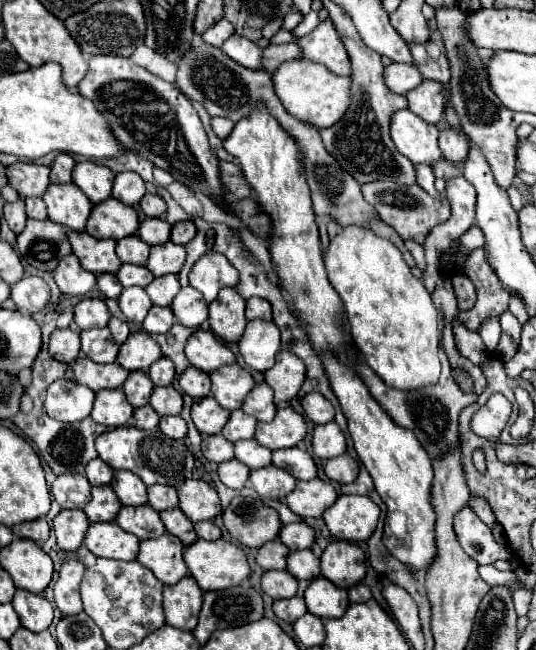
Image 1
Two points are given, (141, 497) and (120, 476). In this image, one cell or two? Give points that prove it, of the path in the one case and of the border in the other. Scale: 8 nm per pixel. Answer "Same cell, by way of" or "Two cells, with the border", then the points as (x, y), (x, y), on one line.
Same cell, by way of (137, 498), (129, 483)

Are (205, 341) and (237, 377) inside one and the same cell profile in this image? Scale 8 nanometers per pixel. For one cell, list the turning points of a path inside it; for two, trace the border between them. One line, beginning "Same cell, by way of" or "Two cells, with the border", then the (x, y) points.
Two cells, with the border (210, 374), (213, 371), (216, 371), (219, 367), (225, 365), (234, 365), (237, 361)

